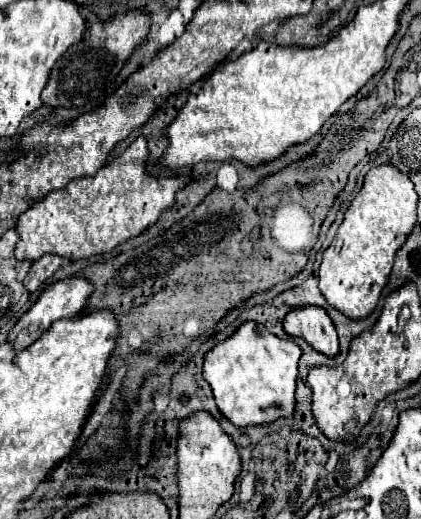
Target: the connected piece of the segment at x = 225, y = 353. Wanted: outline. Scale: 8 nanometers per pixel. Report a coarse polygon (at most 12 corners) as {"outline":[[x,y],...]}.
{"outline":[[245,322],[203,378],[233,426],[293,418],[301,348]]}

